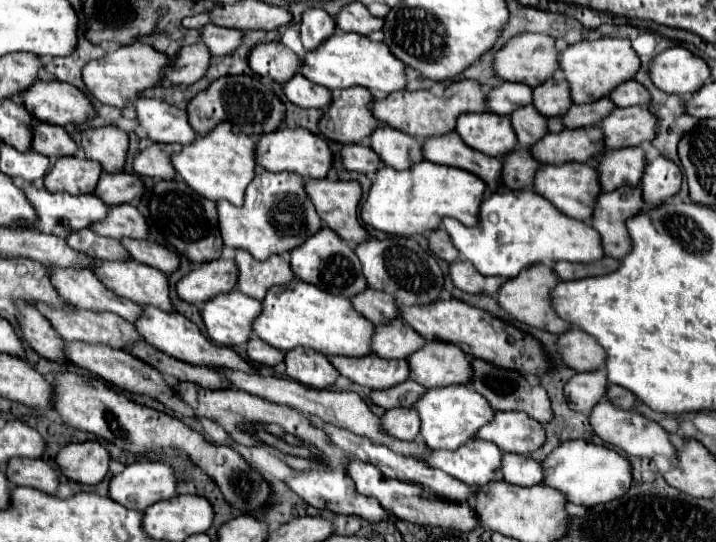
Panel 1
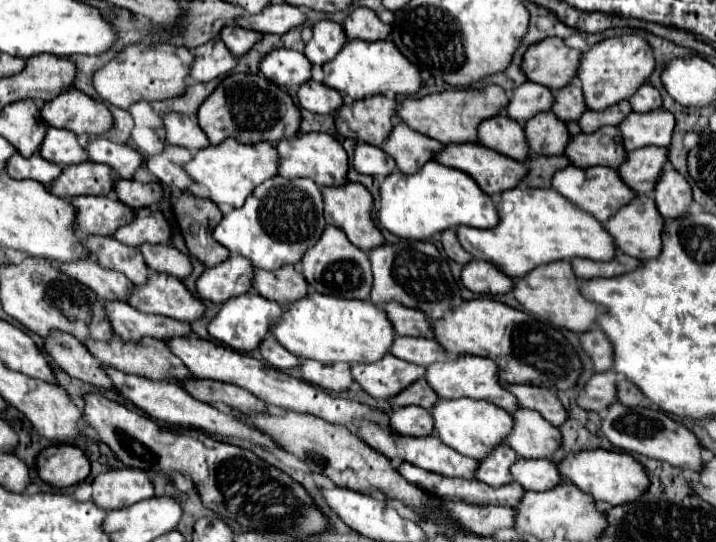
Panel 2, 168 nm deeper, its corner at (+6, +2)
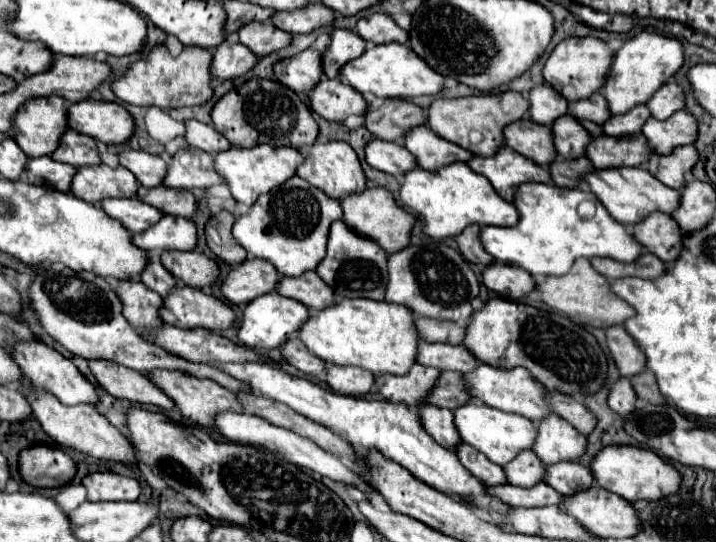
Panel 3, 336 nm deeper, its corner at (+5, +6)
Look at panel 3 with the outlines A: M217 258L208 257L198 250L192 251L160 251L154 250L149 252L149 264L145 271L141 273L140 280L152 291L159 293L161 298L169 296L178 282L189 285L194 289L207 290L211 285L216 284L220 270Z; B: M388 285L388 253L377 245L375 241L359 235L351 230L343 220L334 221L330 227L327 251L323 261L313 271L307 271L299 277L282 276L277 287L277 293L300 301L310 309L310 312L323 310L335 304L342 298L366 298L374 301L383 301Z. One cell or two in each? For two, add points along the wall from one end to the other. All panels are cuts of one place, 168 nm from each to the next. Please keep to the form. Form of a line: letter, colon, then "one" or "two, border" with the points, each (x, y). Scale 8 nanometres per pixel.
A: two, border (162, 252), (160, 262), (178, 281)
B: two, border (315, 270), (318, 276), (335, 293), (337, 298)

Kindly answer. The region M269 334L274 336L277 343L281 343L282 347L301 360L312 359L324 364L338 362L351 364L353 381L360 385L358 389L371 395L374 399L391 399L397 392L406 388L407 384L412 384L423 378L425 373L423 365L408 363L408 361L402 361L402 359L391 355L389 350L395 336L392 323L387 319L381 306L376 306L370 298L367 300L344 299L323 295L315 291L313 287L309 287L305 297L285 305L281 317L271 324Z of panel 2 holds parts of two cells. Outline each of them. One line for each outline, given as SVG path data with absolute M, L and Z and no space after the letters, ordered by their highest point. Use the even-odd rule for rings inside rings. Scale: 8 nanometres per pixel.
M313 287L307 288L305 297L285 305L281 317L271 324L269 334L301 360L351 365L379 361L388 354L395 336L384 310L372 303L370 298L358 300L333 297L318 293Z
M388 352L375 363L351 365L353 381L359 383L360 391L374 399L389 400L407 384L423 378L425 367L402 361Z

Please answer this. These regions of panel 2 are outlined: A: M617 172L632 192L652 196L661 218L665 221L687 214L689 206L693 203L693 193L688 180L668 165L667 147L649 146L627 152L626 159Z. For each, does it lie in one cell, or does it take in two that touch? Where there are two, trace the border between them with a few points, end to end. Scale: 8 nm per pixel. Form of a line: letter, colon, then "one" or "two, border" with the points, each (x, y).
A: two, border (667, 165), (657, 176), (652, 195)

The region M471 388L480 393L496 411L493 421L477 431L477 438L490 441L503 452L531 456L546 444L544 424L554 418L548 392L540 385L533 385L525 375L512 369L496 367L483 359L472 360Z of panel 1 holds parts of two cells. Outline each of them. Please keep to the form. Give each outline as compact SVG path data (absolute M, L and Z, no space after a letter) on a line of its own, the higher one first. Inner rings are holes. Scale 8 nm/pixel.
M473 359L472 369L471 388L480 393L481 397L484 397L496 412L524 411L524 413L543 424L549 423L554 418L548 392L542 387L542 384L533 385L532 381L528 381L525 375L521 375L521 373L512 369L496 367L483 361L483 359Z
M498 411L493 421L477 431L477 438L490 441L503 452L531 456L546 444L546 430L524 411Z

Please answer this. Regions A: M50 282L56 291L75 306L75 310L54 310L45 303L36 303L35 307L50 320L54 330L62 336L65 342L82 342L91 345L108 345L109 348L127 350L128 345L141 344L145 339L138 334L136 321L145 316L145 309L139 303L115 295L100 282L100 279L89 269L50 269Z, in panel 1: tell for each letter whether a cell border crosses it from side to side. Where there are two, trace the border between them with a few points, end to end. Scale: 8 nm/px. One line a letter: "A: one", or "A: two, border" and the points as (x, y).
A: two, border (75, 308), (88, 309), (96, 313), (113, 312), (134, 324)

